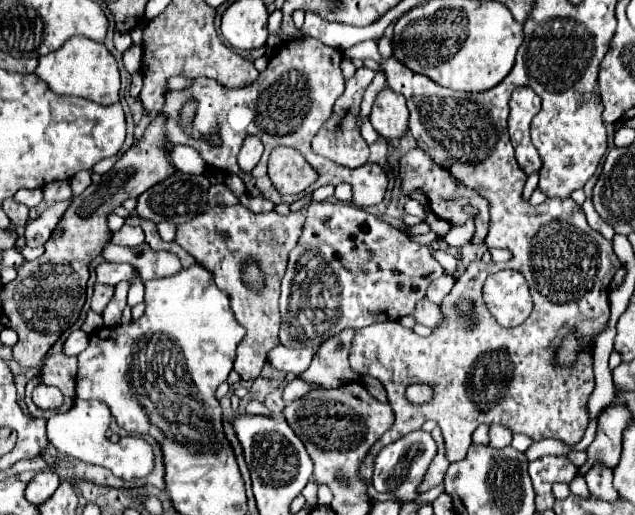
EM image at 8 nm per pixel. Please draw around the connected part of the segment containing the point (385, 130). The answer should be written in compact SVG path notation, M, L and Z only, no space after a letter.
M386 87L384 91L378 93L378 97L372 105L370 121L372 121L374 129L378 131L378 135L382 135L386 139L402 137L408 129L406 99L400 93L394 93Z

